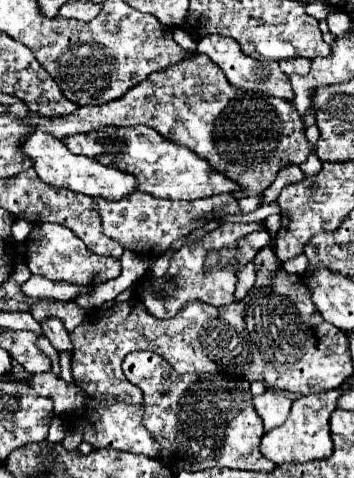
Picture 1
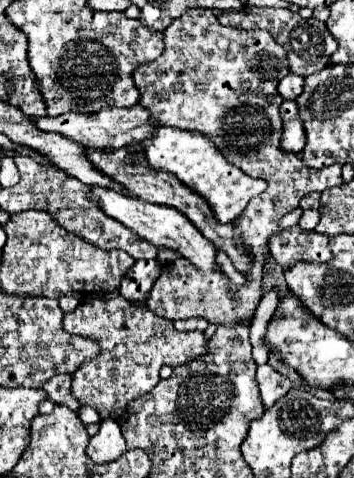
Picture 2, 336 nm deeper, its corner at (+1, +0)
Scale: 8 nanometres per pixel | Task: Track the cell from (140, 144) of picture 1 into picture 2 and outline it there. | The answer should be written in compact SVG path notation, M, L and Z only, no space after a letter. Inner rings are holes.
M159 126L153 132L153 136L145 138L141 144L145 150L145 162L155 170L167 170L175 174L175 178L181 180L189 190L205 198L219 224L233 222L245 210L247 202L267 188L265 180L255 180L251 176L245 176L241 170L231 166L217 152L217 148L207 138L197 136L197 132Z

